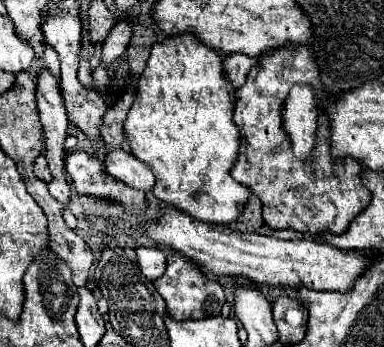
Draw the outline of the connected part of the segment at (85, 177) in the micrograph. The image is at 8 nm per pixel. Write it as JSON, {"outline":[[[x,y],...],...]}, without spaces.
{"outline":[[[86,152],[68,154],[64,158],[64,166],[66,166],[68,176],[72,178],[74,188],[80,194],[104,196],[110,200],[118,200],[126,206],[128,212],[136,212],[146,202],[146,196],[142,190],[128,188],[120,180],[114,180],[112,176],[108,176],[104,172],[104,164]]]}

